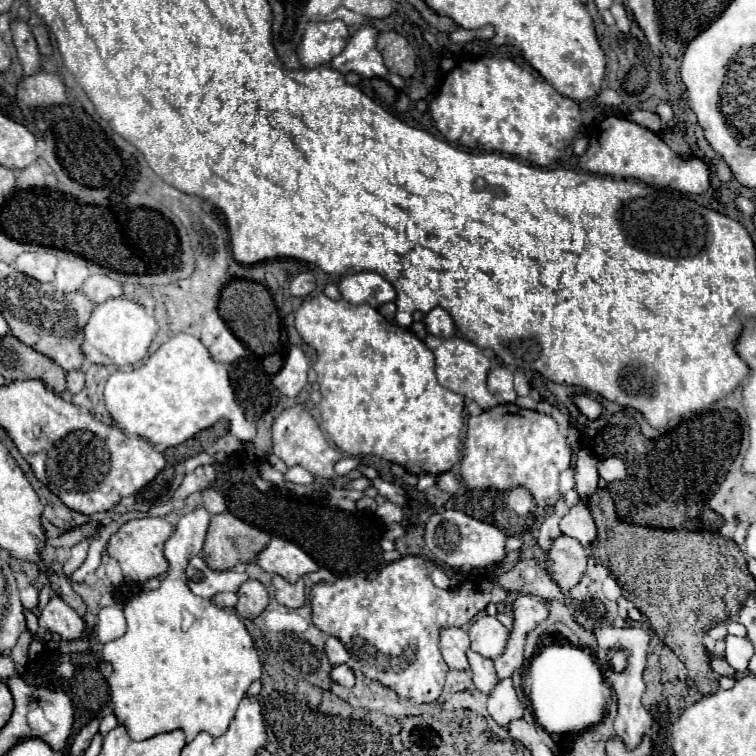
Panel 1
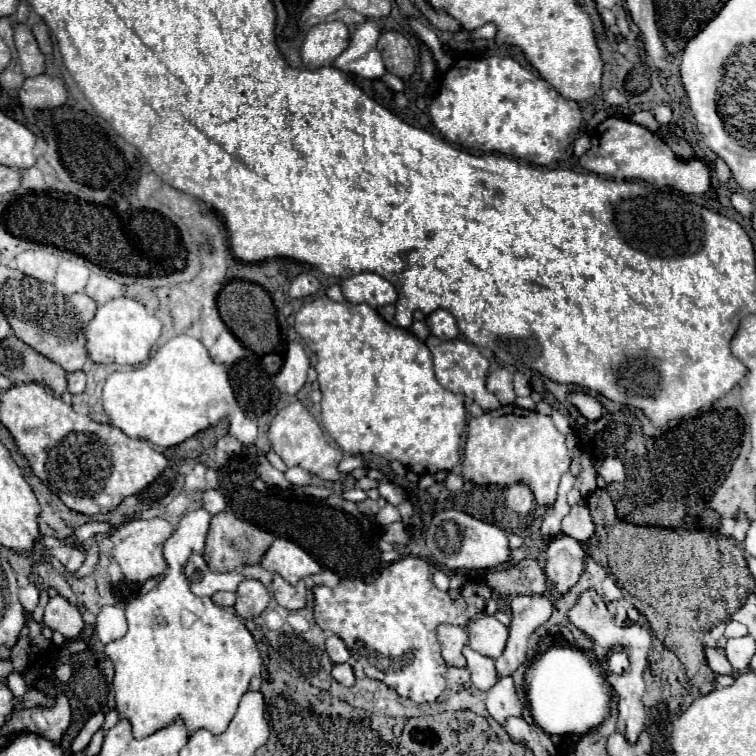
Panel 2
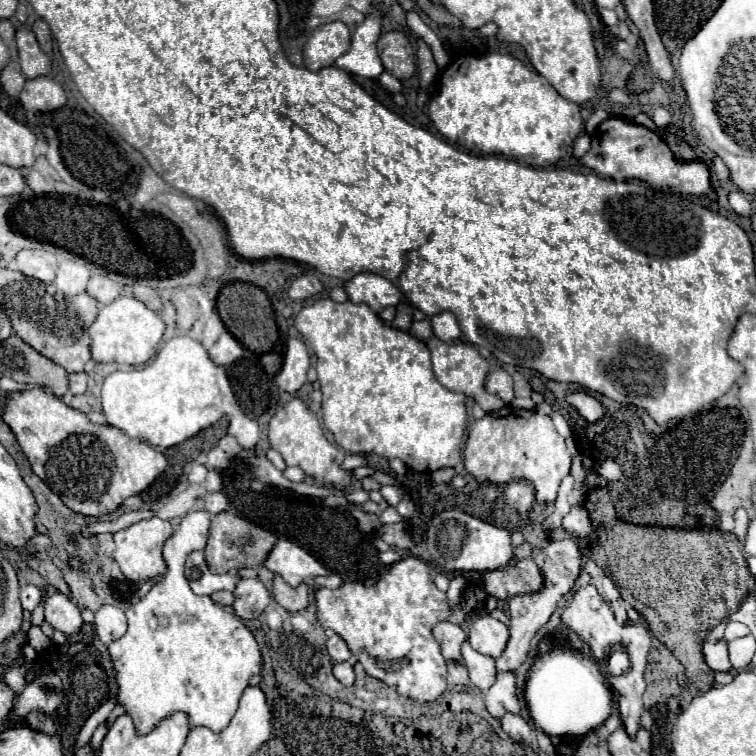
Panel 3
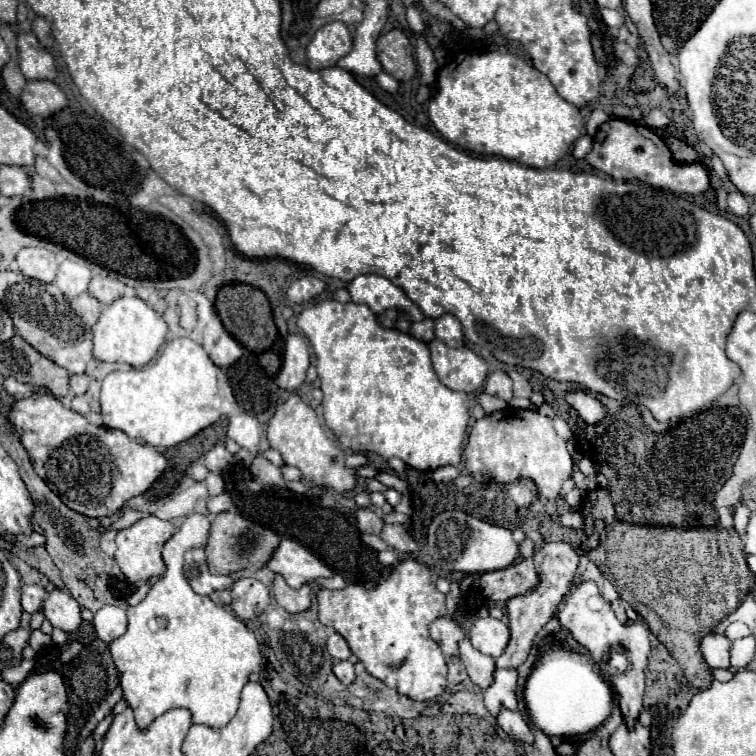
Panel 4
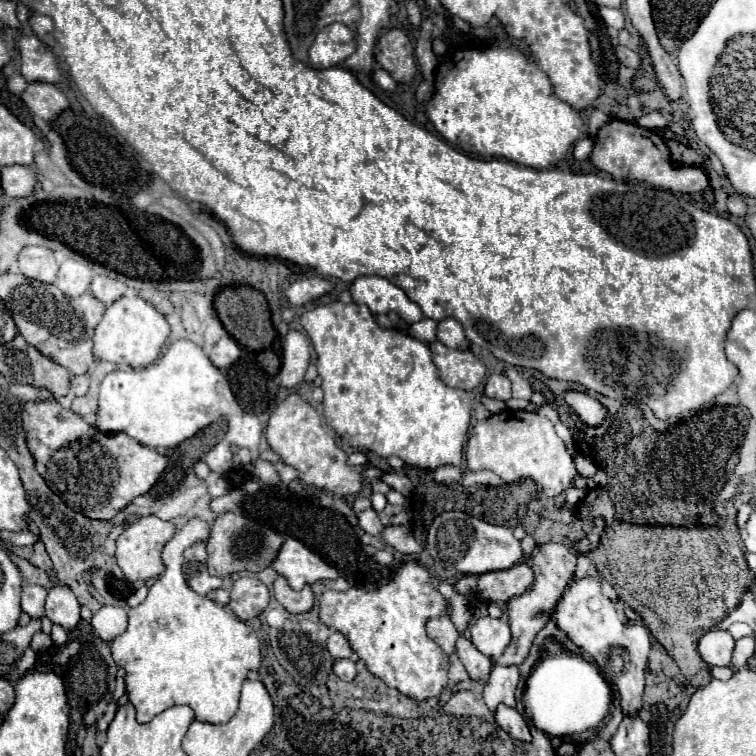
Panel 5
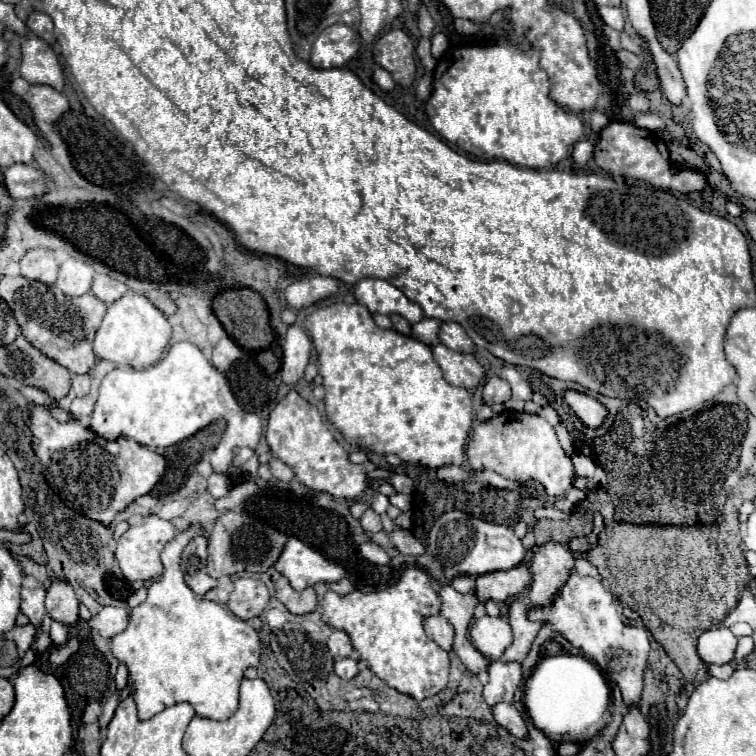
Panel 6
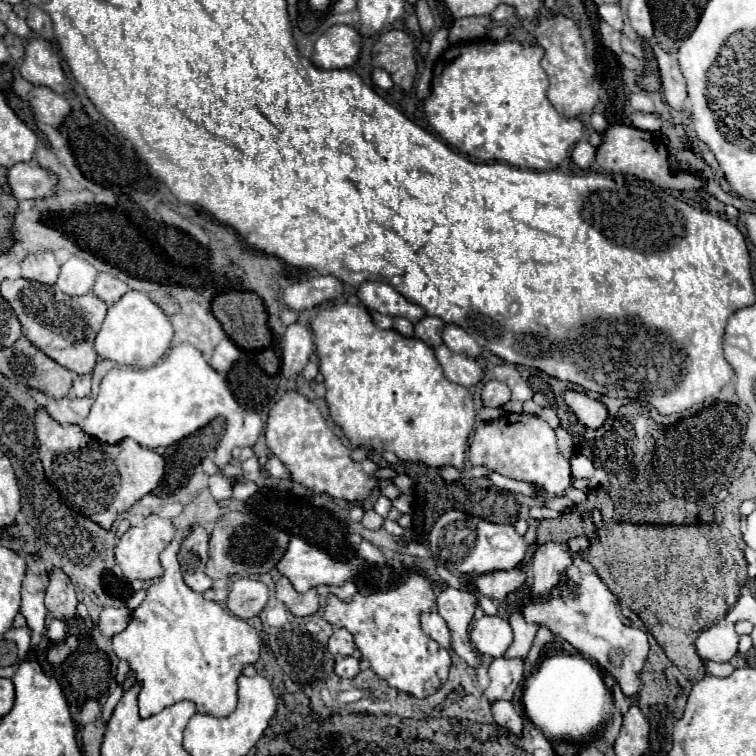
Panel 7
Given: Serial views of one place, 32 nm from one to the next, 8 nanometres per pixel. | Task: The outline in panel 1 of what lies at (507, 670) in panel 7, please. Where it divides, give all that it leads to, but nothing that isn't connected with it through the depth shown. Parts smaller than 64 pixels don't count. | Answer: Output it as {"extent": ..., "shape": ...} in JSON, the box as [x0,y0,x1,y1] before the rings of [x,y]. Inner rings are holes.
{"extent":[488,678,522,726],"shape":[[[504,678],[496,684],[496,688],[488,694],[488,712],[500,724],[508,726],[510,720],[522,718],[522,704],[514,692],[512,678]]]}

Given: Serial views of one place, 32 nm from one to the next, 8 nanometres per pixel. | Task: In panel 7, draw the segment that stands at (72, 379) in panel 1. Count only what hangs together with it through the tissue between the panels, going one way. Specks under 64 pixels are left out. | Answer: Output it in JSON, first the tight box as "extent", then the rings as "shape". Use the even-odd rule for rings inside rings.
{"extent":[74,374,92,398],"shape":[[[84,374],[84,376],[74,376],[74,394],[78,398],[84,398],[90,394],[90,386],[92,386],[92,376]]]}

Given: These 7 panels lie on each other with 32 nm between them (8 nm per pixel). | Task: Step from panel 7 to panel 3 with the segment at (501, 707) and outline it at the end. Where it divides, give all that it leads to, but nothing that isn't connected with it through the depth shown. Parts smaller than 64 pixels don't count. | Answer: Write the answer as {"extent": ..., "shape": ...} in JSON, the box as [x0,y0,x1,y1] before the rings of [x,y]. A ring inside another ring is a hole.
{"extent":[498,712,538,750],"shape":[[[506,712],[498,722],[500,722],[502,730],[504,730],[514,742],[530,744],[534,750],[538,750],[538,744],[536,744],[536,730],[534,730],[520,714],[510,714],[510,712]]]}

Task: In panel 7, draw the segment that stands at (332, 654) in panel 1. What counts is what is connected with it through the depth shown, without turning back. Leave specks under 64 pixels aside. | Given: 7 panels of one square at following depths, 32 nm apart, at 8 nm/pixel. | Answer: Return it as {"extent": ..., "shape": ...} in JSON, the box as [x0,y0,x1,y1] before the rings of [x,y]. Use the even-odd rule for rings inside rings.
{"extent":[328,628,356,656],"shape":[[[336,628],[330,642],[328,642],[328,650],[334,656],[352,656],[356,652],[352,634],[346,628]]]}

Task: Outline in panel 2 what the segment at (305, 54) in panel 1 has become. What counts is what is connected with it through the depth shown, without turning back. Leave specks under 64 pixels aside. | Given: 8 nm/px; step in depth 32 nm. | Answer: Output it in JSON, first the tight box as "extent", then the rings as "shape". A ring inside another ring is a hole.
{"extent":[300,20,350,70],"shape":[[[340,20],[312,26],[300,50],[304,66],[310,70],[330,66],[336,60],[336,56],[340,56],[344,48],[348,48],[348,40],[350,32]]]}

